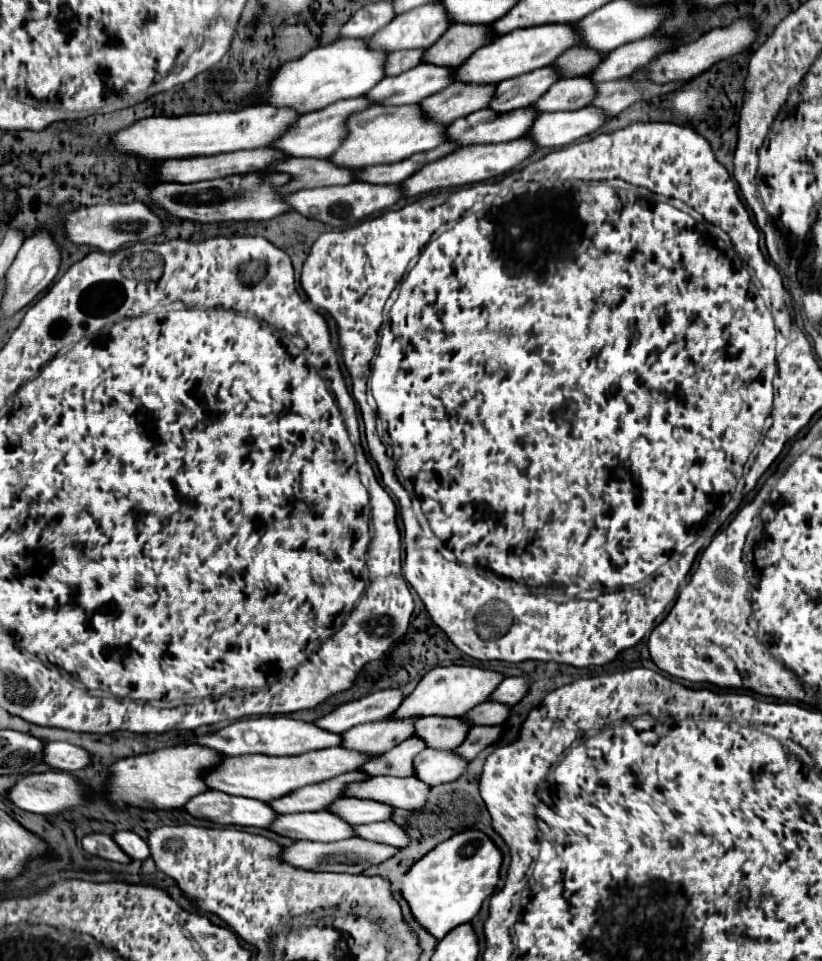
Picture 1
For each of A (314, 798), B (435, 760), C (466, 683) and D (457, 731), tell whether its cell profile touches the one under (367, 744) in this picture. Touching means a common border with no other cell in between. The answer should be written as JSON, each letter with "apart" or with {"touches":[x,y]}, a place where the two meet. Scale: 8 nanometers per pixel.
{"A":"apart","B":"apart","C":{"touches":[406,718]},"D":{"touches":[415,724]}}

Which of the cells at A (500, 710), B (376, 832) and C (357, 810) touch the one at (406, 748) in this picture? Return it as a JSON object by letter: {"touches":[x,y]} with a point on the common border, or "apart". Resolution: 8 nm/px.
{"A":"apart","B":"apart","C":"apart"}

